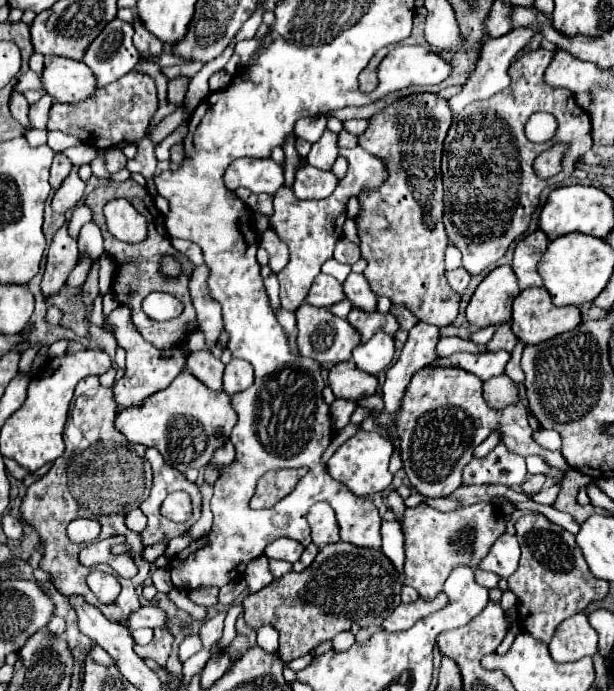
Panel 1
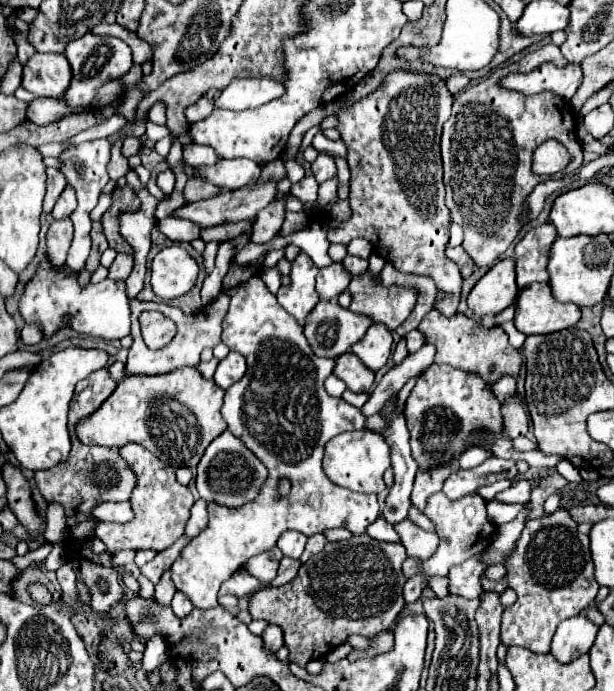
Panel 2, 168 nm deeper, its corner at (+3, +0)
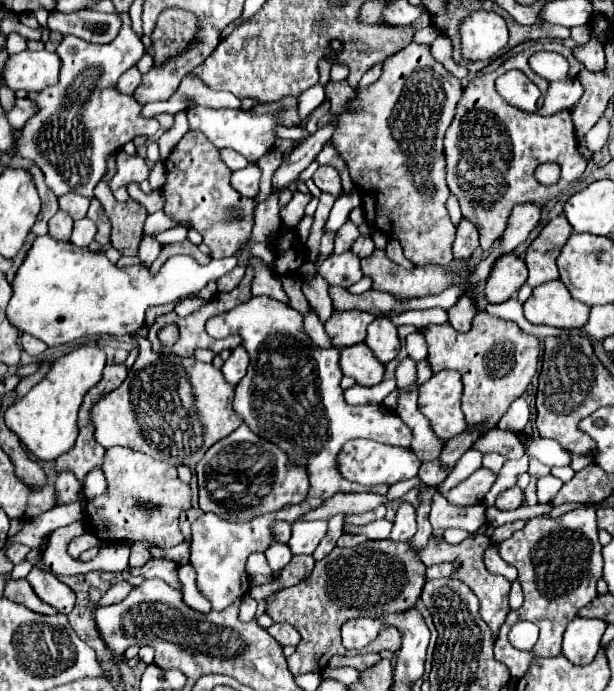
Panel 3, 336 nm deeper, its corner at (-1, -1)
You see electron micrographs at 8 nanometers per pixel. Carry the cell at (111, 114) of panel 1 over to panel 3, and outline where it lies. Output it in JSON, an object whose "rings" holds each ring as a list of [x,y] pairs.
{"rings":[[[15,99],[15,105],[11,111],[7,111],[7,121],[13,125],[13,129],[21,129],[27,121],[27,117],[31,117],[31,113],[35,113],[35,105],[27,99]]]}

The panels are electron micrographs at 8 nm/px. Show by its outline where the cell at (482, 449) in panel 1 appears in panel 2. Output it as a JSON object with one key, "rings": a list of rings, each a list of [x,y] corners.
{"rings":[[[479,446],[479,448],[473,448],[473,450],[467,450],[461,458],[459,458],[459,468],[475,468],[479,464],[483,464],[491,454]]]}

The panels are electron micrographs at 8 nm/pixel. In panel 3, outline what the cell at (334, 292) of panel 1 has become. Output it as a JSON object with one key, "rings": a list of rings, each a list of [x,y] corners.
{"rings":[[[345,251],[341,255],[333,253],[323,261],[319,273],[325,277],[329,285],[343,285],[343,287],[351,287],[363,277],[359,267],[359,257],[353,251]]]}

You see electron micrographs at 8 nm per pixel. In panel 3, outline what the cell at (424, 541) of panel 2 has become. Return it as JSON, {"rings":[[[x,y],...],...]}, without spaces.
{"rings":[[[476,534],[457,545],[449,545],[449,543],[445,543],[445,541],[437,543],[437,541],[431,539],[429,545],[427,545],[427,549],[421,549],[417,555],[421,557],[421,561],[423,561],[427,567],[433,565],[433,563],[449,561],[449,557],[459,559],[463,565],[461,565],[461,569],[459,569],[453,577],[459,577],[463,583],[467,583],[467,585],[473,589],[473,593],[479,597],[479,603],[481,603],[481,617],[483,617],[483,621],[491,627],[493,633],[497,633],[499,627],[503,625],[507,613],[509,613],[509,587],[511,587],[511,583],[509,583],[505,577],[493,575],[493,573],[489,573],[489,571],[485,569],[485,565],[483,565],[483,555],[490,543],[490,538],[485,534]]]}

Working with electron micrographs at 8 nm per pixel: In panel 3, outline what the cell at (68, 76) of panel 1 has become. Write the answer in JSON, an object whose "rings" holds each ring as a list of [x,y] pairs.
{"rings":[[[21,51],[17,55],[9,55],[3,67],[3,81],[9,89],[25,89],[39,91],[47,85],[55,85],[59,79],[61,59],[57,53],[49,51]]]}

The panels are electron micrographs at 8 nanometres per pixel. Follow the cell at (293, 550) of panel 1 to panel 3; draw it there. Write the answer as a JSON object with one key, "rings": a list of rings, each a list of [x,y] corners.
{"rings":[[[309,521],[309,523],[295,523],[293,525],[293,535],[289,539],[289,547],[293,551],[293,555],[299,555],[299,553],[305,553],[305,555],[311,555],[319,541],[325,537],[327,533],[327,521]]]}

